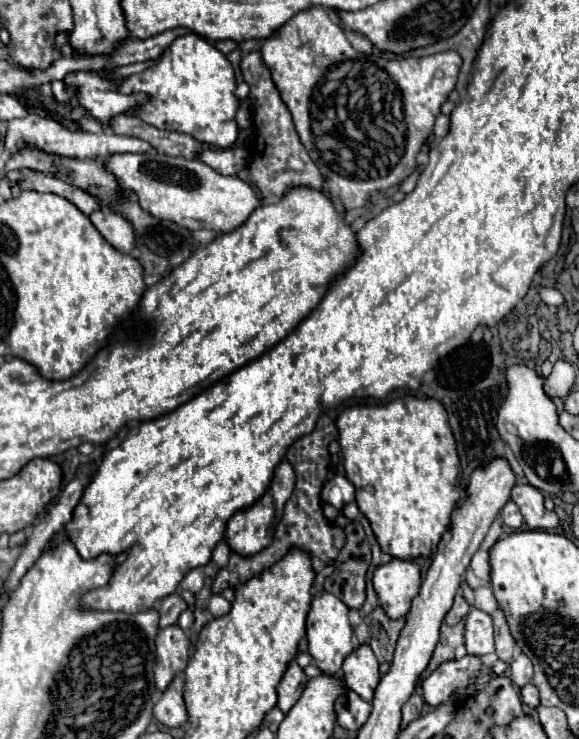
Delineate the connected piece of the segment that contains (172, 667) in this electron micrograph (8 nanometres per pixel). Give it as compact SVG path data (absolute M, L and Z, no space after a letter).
M174 624L158 634L156 644L158 650L156 650L154 678L156 678L156 688L164 692L172 682L174 674L182 672L188 664L188 638L184 630L178 624Z

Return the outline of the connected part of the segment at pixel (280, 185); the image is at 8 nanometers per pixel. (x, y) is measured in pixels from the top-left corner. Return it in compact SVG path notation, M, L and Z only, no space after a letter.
M250 52L240 62L242 76L250 84L250 98L254 100L254 124L258 128L258 140L256 150L250 162L250 174L258 190L264 198L282 198L290 188L296 186L308 186L314 190L324 192L324 176L320 174L318 166L308 156L306 148L302 146L292 116L286 108L286 104L280 100L280 92L276 90L270 70L266 68L260 52Z

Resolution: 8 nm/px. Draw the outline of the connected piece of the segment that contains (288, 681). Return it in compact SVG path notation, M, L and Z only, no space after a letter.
M292 660L292 662L288 664L288 668L286 668L286 672L284 672L278 688L276 688L276 692L278 692L278 708L280 708L284 714L296 704L298 696L300 696L302 690L304 690L302 684L306 684L306 682L308 682L308 678L306 678L304 670L298 666L296 660Z

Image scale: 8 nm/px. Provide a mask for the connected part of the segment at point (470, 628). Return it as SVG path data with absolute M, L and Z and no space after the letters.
M470 608L466 616L466 650L468 654L476 656L486 656L494 652L494 634L492 634L492 616L478 610Z

